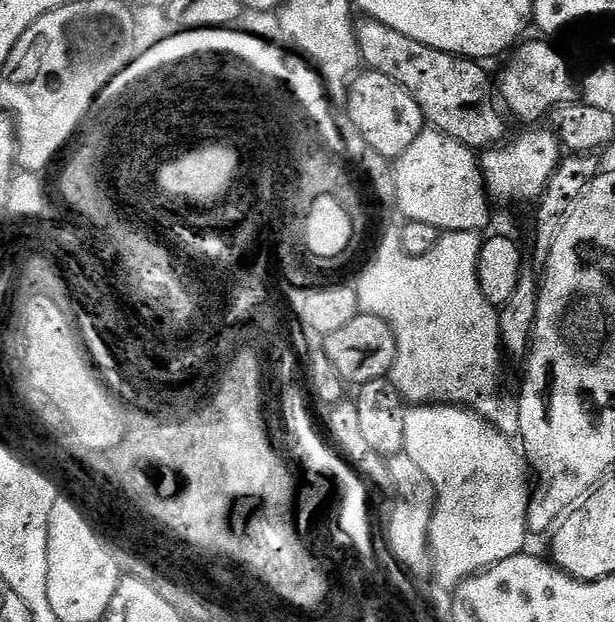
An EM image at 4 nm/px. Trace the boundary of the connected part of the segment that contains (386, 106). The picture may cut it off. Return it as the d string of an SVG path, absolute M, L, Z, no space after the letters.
M369 69L355 75L344 111L352 117L352 122L368 140L368 145L372 145L376 153L391 161L399 159L416 137L428 127L420 105L416 105L416 97L412 97L412 93L404 89L404 85L392 81L392 77L384 77L384 73L376 73Z

